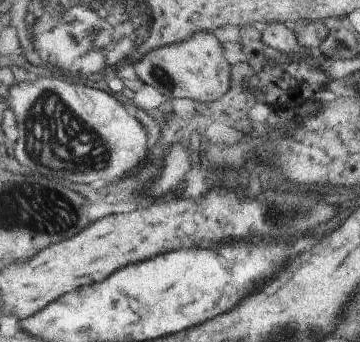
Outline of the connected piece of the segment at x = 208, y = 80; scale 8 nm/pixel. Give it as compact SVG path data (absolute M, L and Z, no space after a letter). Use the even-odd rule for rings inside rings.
M195 32L191 38L151 50L143 60L133 64L138 78L146 88L159 90L166 98L174 100L191 99L213 103L229 90L231 65L223 56L225 48L209 32Z

